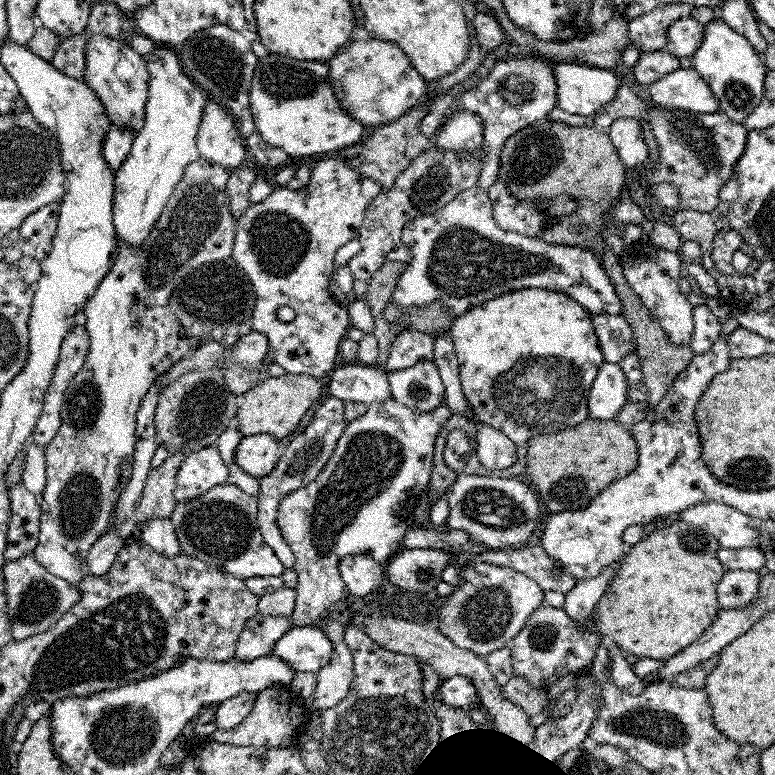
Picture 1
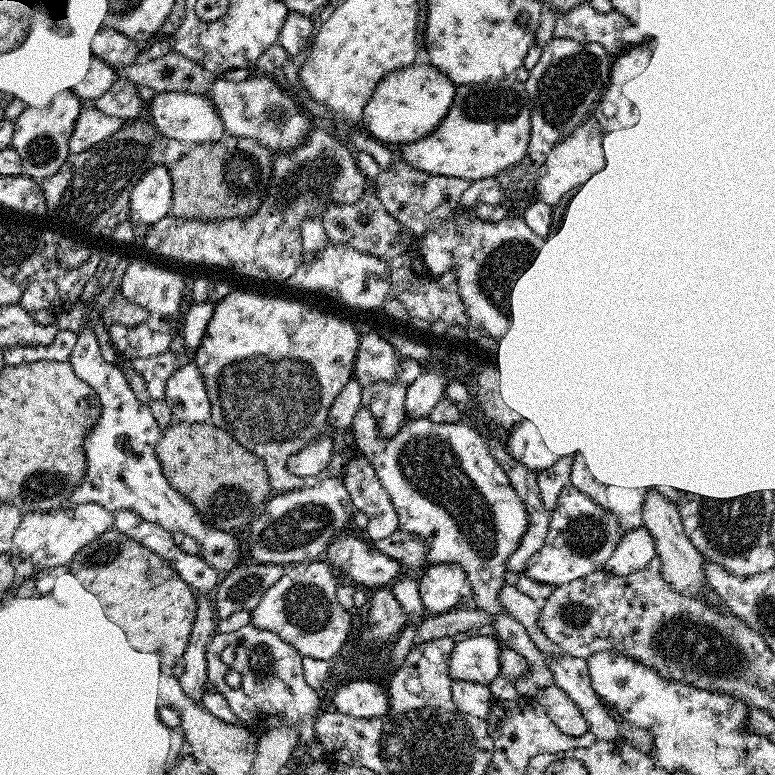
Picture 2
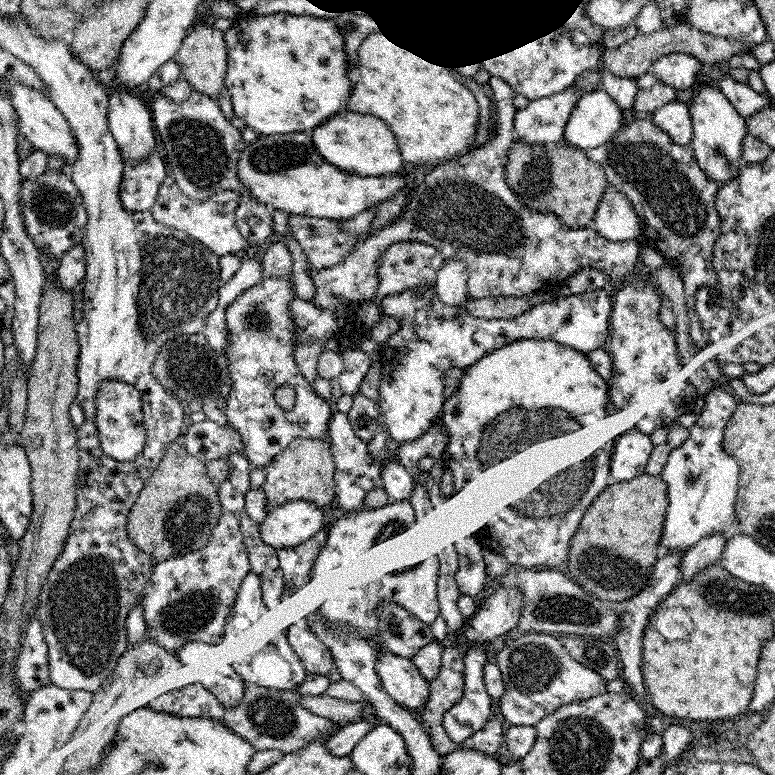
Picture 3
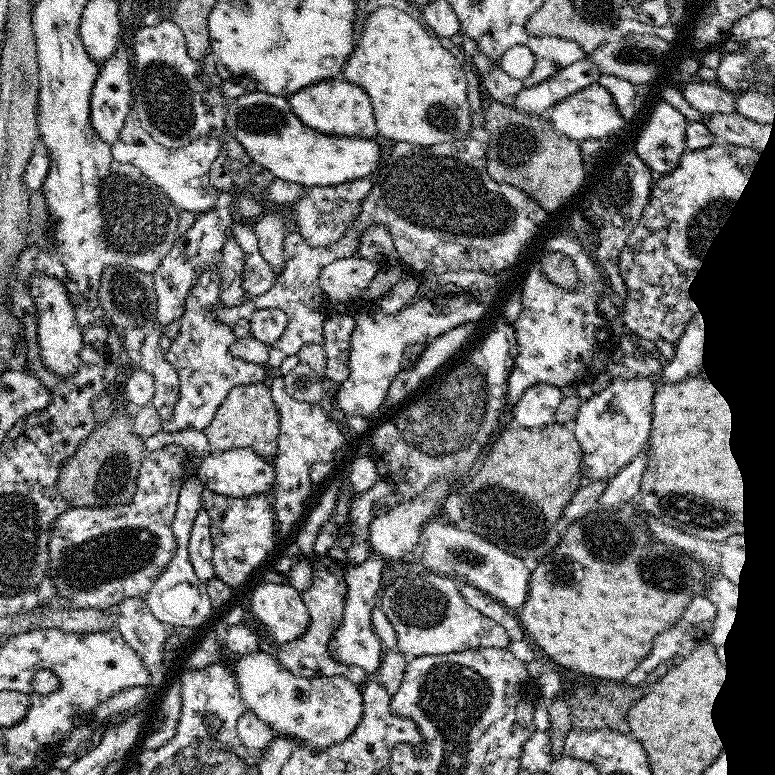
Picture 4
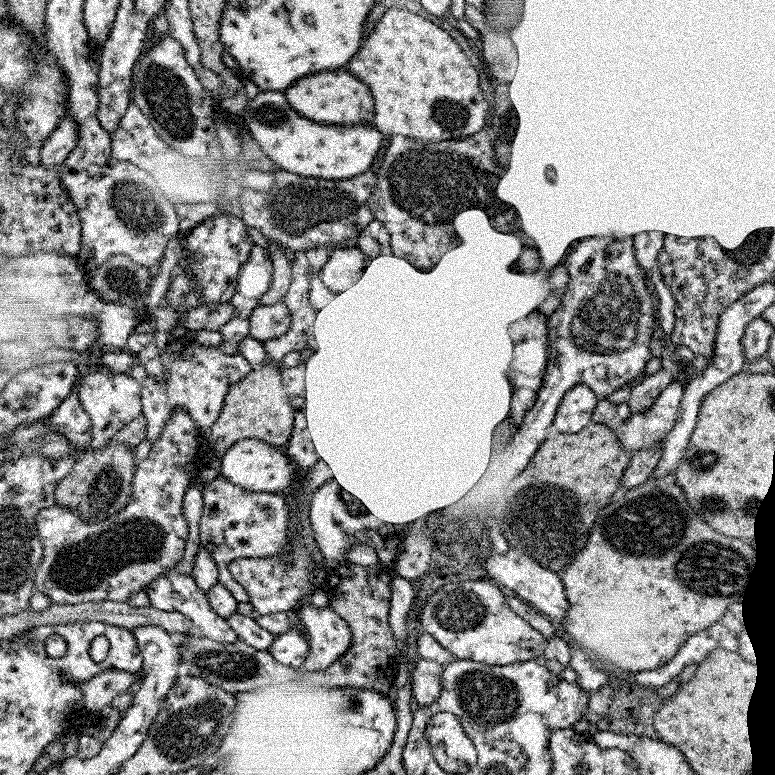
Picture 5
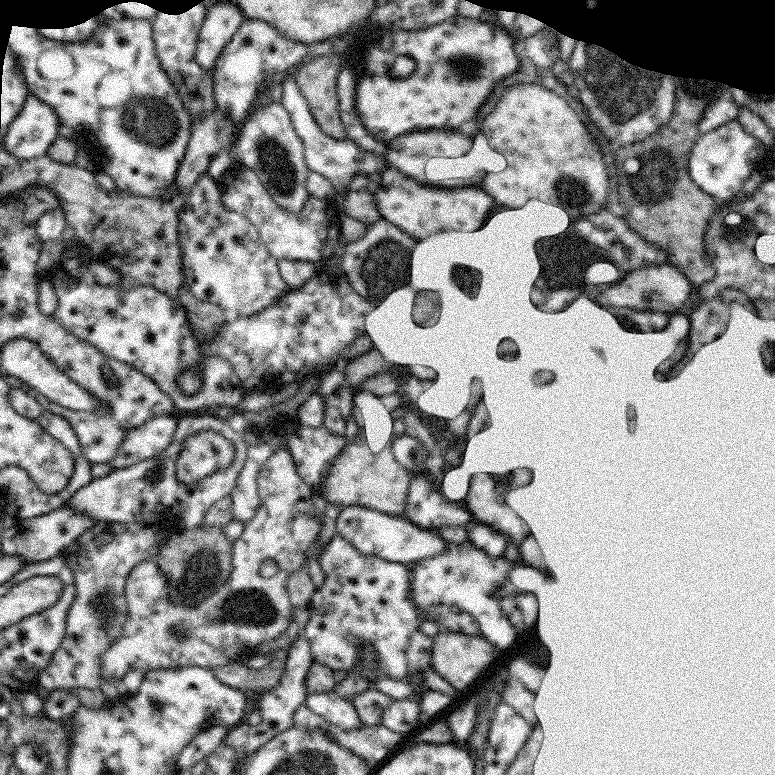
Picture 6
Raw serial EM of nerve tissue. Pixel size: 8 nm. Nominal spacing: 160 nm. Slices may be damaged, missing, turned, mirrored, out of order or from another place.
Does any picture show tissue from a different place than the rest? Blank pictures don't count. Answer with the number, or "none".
none

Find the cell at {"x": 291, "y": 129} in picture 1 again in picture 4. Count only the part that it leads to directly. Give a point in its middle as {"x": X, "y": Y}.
{"x": 273, "y": 136}

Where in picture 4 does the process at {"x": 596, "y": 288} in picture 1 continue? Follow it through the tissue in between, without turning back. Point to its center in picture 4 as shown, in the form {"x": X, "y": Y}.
{"x": 376, "y": 346}

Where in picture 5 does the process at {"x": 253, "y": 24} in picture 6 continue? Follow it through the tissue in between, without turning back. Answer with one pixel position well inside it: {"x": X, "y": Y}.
{"x": 143, "y": 0}

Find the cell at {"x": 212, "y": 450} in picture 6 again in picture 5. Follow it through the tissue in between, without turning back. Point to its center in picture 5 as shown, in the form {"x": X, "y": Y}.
{"x": 69, "y": 419}

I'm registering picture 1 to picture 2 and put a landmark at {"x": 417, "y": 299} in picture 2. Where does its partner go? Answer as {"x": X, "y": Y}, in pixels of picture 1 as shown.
{"x": 369, "y": 258}

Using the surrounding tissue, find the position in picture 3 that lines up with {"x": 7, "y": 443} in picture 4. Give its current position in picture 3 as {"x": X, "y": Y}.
{"x": 69, "y": 511}

